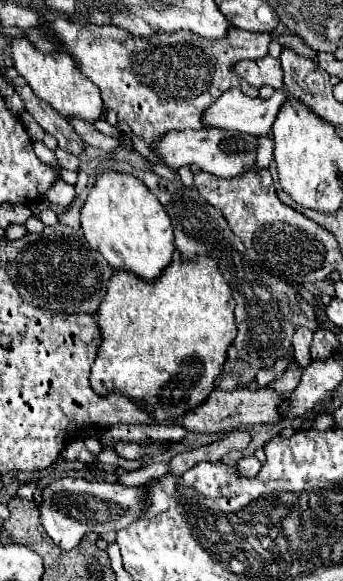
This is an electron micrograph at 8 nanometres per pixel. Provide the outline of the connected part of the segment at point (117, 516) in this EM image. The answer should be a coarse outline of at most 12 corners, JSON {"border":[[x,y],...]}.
{"border":[[64,477],[40,489],[62,549],[140,517],[138,487]]}

